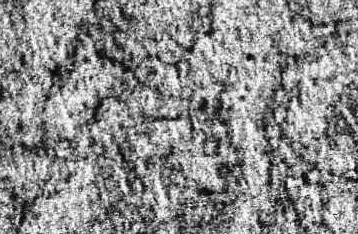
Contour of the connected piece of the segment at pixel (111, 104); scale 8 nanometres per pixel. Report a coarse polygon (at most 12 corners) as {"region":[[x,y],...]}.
{"region":[[105,97],[93,111],[93,141],[115,141],[125,117],[117,97]]}

